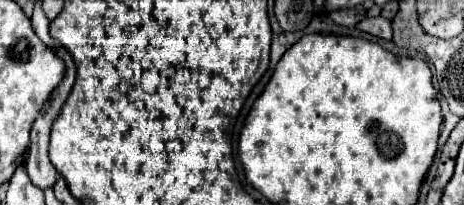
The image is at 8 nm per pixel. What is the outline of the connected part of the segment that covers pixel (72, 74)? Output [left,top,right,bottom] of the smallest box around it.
[25,47,77,189]

